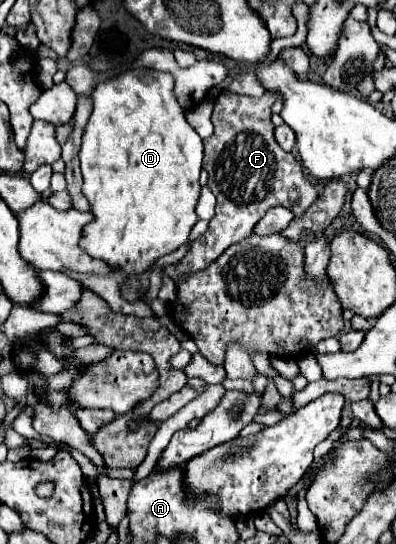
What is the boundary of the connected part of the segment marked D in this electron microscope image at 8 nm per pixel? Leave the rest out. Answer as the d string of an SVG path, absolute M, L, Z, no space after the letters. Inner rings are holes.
M135 68L105 81L93 91L93 113L87 121L81 145L81 191L91 205L93 221L83 227L81 247L119 269L125 277L145 273L159 257L177 251L189 243L193 225L199 221L195 211L201 185L201 137L185 121L183 109L173 95L173 77L169 73L157 73L149 69Z

